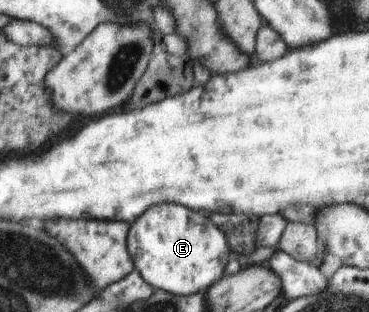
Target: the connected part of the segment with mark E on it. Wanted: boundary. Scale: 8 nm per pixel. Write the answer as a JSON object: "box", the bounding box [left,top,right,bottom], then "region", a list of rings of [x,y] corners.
{"box":[128,204,230,296],"region":[[[160,204],[146,212],[132,224],[132,240],[128,252],[136,256],[140,276],[154,289],[162,289],[176,296],[205,293],[224,274],[229,260],[230,246],[226,234],[218,230],[202,212],[178,204]]]}

